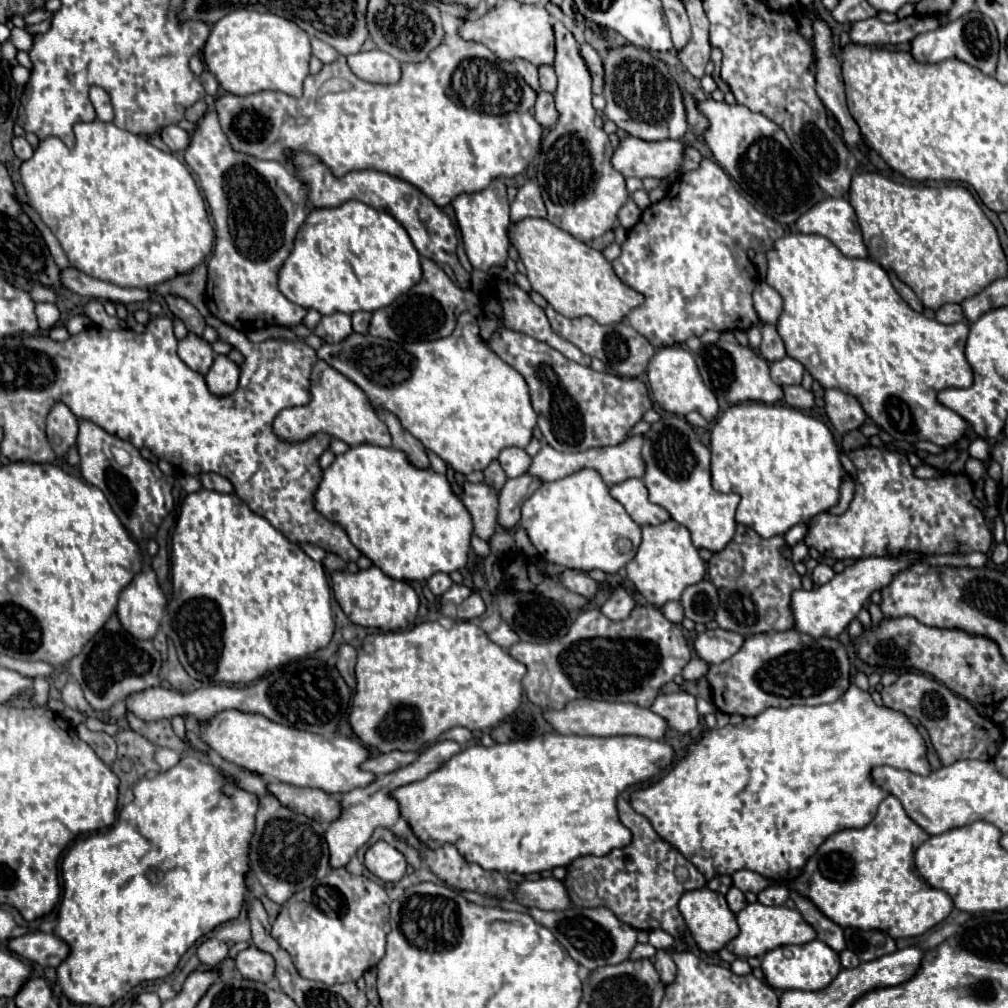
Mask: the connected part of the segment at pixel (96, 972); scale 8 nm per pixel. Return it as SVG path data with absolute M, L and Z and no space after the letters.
M182 757L176 767L172 767L170 771L158 773L154 779L140 779L134 789L136 789L136 797L134 797L136 803L132 801L126 807L122 807L122 811L118 813L118 821L112 827L76 839L76 843L68 849L68 853L62 859L64 895L62 895L54 935L62 939L64 943L68 943L70 955L56 969L58 973L56 983L60 985L64 997L74 1005L110 1007L112 1003L122 999L130 989L134 989L138 983L154 981L154 979L162 979L170 975L176 969L180 957L194 945L196 939L210 933L216 925L236 919L244 903L244 893L246 893L244 873L248 871L248 843L254 833L254 815L258 809L258 797L254 793L236 789L220 775L220 771L214 765L202 763L196 757Z

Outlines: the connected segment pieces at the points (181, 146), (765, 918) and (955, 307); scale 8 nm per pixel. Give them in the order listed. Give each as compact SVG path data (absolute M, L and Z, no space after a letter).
M168 125L168 127L164 127L162 131L160 131L160 137L162 137L162 141L170 147L170 151L184 151L186 149L186 145L188 145L188 141L190 141L190 137L188 137L188 133L184 131L184 129L180 129L178 125Z
M750 903L746 905L738 915L738 927L740 933L726 945L730 953L736 957L764 957L768 951L782 947L782 945L804 945L812 939L816 939L816 931L802 919L802 915L788 907L766 907L762 903Z
M948 303L948 305L942 305L938 311L936 311L936 321L940 323L960 323L964 321L964 311L958 303Z

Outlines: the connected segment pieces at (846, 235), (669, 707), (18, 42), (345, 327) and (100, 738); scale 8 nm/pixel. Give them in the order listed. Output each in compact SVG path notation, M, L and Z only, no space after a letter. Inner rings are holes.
M824 197L796 221L800 233L816 233L830 239L846 257L866 257L868 251L852 205L842 197Z
M680 691L680 693L660 693L650 707L654 713L664 717L670 729L680 733L690 733L700 727L700 715L696 709L696 697Z
M12 29L12 43L18 51L30 51L34 45L34 35L28 33L26 29Z
M346 313L324 315L322 321L316 325L314 333L320 335L326 343L338 343L338 341L342 341L344 337L348 337L352 333L350 315L346 315Z
M82 723L76 727L76 733L78 733L78 737L80 737L84 743L88 743L88 745L96 751L96 755L98 755L106 765L112 765L112 761L116 759L116 741L114 741L112 735L108 735L108 733L104 733L104 731L90 731L90 729L86 729L86 725L82 725Z

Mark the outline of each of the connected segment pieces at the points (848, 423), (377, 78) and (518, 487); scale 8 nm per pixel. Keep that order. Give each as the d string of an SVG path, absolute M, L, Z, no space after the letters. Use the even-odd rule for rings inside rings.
M826 389L824 401L826 401L826 415L840 437L852 429L858 429L868 419L856 397L842 393L840 389Z
M380 49L348 55L348 65L360 79L368 83L390 85L400 81L400 63Z
M520 475L516 479L508 479L498 495L498 525L506 531L514 529L520 521L520 507L526 497L530 497L542 481L532 475Z

